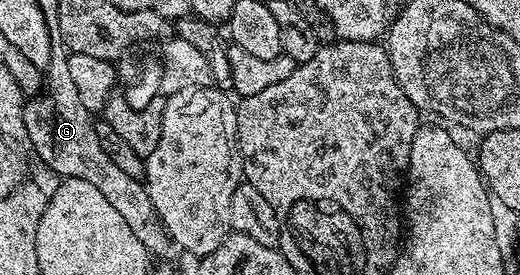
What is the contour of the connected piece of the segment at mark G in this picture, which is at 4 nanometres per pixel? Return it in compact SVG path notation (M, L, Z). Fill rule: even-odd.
M55 41L51 45L51 61L48 67L44 68L43 79L43 90L34 94L25 104L25 136L28 143L30 142L33 145L34 153L42 159L40 162L44 166L50 167L59 176L87 181L89 184L95 185L95 189L99 189L99 193L103 193L103 197L107 197L109 204L122 215L123 221L127 221L127 225L131 225L135 237L139 237L139 241L143 241L143 245L149 251L150 256L157 257L157 255L167 254L171 249L174 250L175 244L169 238L165 227L160 221L155 221L151 197L144 182L123 173L122 169L119 169L119 166L115 165L110 157L107 157L102 146L99 145L99 136L95 131L94 112L88 111L83 106L83 101L79 101L79 93L71 82L69 55L64 43Z

